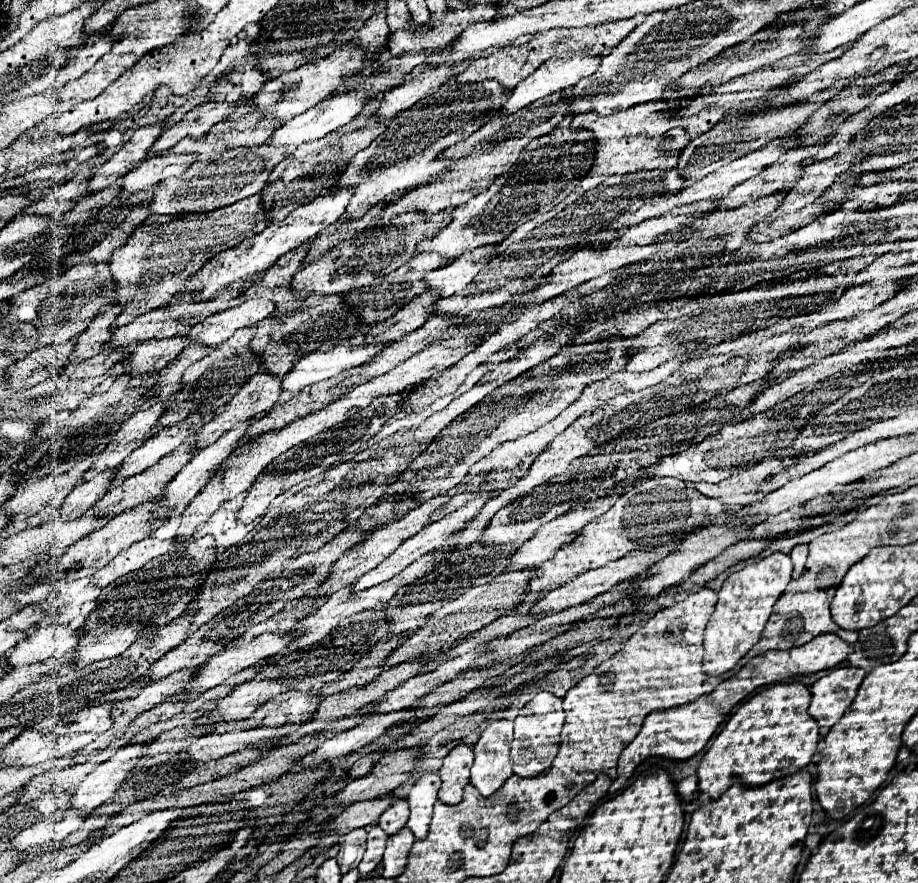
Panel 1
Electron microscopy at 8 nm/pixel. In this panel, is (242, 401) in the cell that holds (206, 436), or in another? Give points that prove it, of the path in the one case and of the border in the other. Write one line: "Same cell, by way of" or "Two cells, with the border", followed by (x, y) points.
Same cell, by way of (206, 434)

